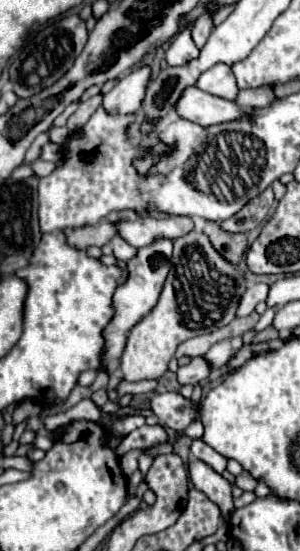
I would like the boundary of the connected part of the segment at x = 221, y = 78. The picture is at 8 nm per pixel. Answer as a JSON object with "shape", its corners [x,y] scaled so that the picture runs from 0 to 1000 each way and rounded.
{"shape":[[[717,118],[703,122],[697,129],[683,129],[663,147],[657,147],[657,158],[670,165],[690,165],[703,172],[723,172],[723,176],[743,176],[743,180],[783,180],[790,169],[797,169],[797,158],[790,158],[790,147],[783,147],[783,136],[770,129],[763,118]]]}

